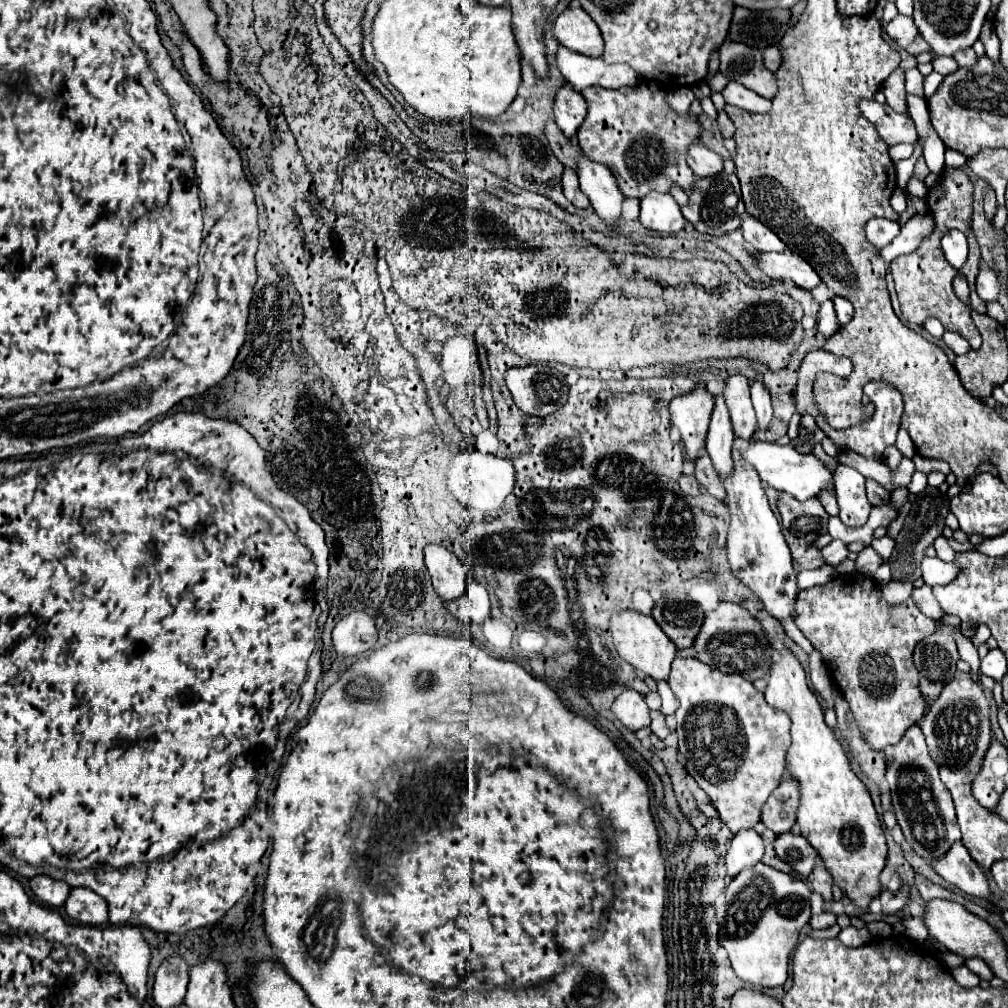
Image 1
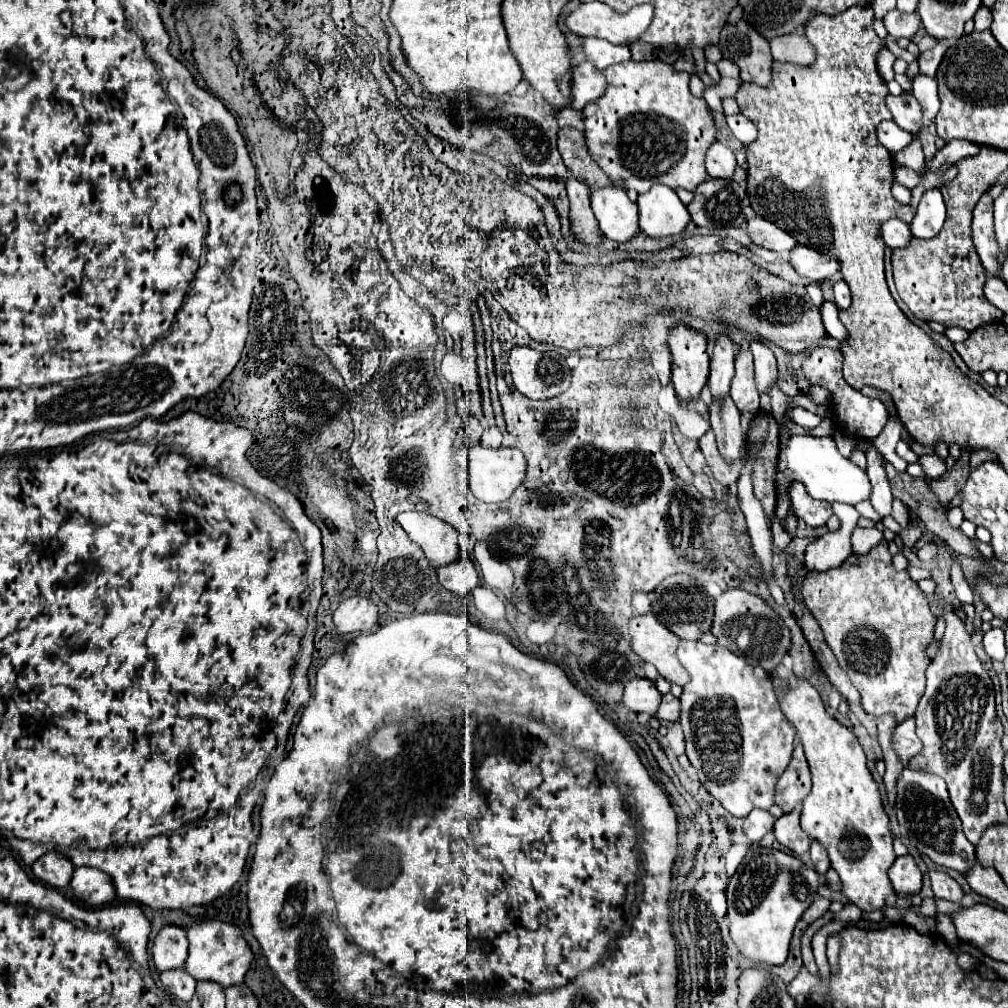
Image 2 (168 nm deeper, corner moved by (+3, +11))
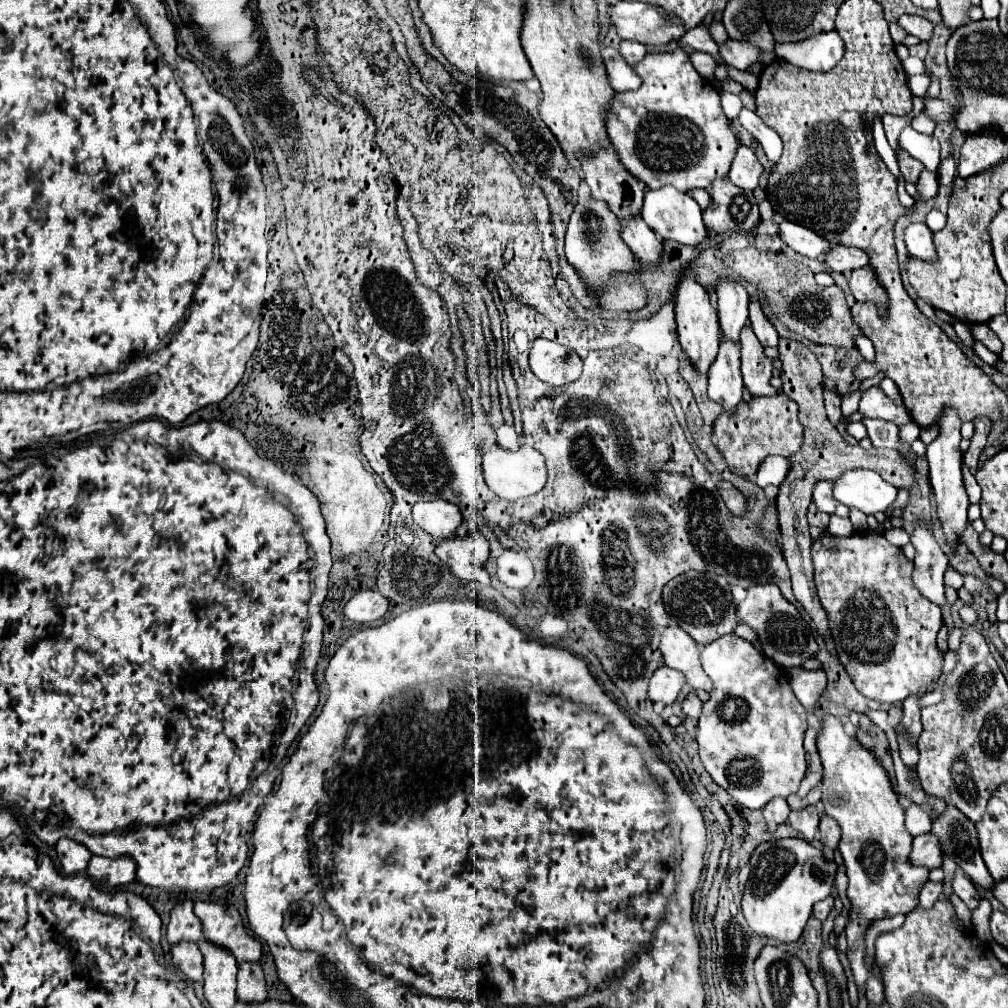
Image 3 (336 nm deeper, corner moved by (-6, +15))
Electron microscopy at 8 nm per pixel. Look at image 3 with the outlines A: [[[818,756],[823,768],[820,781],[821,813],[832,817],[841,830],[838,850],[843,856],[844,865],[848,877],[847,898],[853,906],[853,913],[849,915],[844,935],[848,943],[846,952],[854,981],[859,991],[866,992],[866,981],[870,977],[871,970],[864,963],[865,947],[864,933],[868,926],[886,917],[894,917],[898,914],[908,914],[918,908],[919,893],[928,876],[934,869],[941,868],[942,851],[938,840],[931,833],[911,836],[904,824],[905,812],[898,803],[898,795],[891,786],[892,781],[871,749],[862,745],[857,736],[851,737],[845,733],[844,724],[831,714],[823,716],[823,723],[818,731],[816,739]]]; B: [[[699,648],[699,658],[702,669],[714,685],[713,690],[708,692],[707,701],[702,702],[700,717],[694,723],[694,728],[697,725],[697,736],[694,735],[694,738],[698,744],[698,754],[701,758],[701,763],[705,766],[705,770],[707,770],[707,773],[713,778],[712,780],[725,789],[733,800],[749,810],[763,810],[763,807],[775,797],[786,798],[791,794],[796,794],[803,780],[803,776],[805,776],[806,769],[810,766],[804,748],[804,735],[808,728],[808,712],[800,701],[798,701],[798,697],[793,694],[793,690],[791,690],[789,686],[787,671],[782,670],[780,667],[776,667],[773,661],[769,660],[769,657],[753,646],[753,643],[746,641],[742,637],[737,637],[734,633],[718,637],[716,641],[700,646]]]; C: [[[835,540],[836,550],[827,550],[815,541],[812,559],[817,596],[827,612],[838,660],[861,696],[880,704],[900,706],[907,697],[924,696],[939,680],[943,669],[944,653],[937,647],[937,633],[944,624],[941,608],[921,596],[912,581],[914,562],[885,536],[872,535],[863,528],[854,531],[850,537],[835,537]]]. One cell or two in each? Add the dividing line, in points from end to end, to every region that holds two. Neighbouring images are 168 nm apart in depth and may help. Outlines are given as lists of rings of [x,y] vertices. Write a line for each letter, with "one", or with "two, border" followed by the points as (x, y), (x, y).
A: two, border (913, 838), (907, 855), (908, 862), (915, 867), (924, 867), (930, 871)
B: one
C: one

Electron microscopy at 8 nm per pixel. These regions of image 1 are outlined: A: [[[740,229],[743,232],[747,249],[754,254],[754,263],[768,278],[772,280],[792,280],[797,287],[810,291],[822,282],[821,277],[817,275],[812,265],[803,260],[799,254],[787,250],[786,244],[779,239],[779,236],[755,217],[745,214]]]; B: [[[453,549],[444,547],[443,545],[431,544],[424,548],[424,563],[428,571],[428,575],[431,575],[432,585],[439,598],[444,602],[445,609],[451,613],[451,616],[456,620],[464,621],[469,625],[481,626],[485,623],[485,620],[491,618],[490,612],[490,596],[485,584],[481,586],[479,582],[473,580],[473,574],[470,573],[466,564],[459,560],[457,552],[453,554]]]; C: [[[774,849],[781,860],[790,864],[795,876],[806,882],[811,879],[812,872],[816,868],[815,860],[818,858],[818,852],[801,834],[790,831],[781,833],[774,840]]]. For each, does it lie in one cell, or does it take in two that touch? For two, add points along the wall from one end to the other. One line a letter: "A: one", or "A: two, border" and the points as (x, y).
A: two, border (786, 250), (763, 251), (754, 254)
B: two, border (469, 572), (465, 579), (462, 594), (458, 598), (450, 599), (444, 603)
C: one

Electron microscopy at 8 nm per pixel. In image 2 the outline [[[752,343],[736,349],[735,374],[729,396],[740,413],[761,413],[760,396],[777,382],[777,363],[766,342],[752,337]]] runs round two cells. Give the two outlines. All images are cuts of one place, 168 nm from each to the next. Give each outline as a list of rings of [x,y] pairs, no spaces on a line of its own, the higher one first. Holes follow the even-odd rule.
[[[752,337],[752,343],[748,342],[755,368],[755,380],[758,391],[765,393],[774,382],[777,382],[777,363],[772,349],[766,342]]]
[[[748,344],[736,349],[735,374],[728,394],[740,413],[761,413],[760,396],[755,380],[753,356]]]

